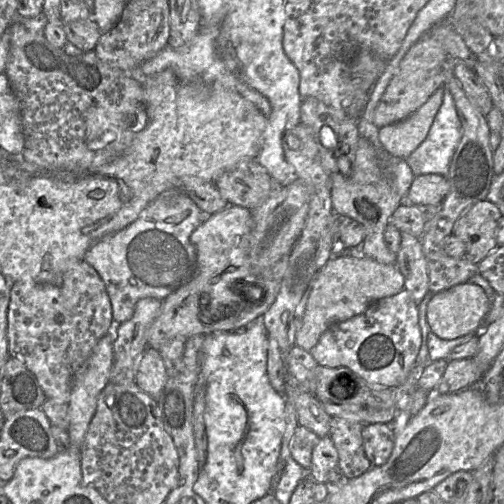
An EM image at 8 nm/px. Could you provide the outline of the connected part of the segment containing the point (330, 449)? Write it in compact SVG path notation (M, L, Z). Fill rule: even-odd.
M329 435L321 437L319 442L313 448L312 461L309 473L316 483L322 482L331 485L331 484L341 484L344 480L350 480L343 479L343 476L339 471L338 451L334 445L333 440Z

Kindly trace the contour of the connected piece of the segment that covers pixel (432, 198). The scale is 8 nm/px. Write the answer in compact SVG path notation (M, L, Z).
M439 174L416 176L406 195L409 203L418 206L436 206L446 197L450 184Z

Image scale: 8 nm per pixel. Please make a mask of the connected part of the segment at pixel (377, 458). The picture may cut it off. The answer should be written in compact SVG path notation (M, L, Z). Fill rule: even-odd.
M391 423L364 425L362 438L365 454L372 466L381 466L389 459L396 439L396 429Z

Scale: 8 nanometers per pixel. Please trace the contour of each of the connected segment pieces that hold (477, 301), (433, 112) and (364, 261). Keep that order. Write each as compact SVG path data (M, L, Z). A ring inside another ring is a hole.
M463 283L434 294L427 310L430 329L440 338L453 340L475 332L490 311L492 303L482 287L476 284Z
M438 89L409 117L379 130L384 152L393 158L405 160L425 141L442 104L443 91Z
M360 251L332 256L319 273L296 332L296 345L310 351L333 323L363 313L373 302L404 290L404 276L396 264L383 264Z

